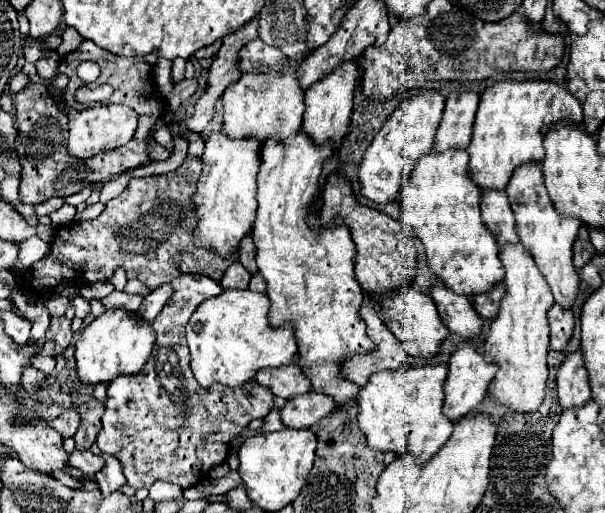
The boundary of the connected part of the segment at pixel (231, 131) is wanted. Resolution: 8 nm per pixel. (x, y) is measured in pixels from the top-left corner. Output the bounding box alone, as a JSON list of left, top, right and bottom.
[222,69,304,147]

